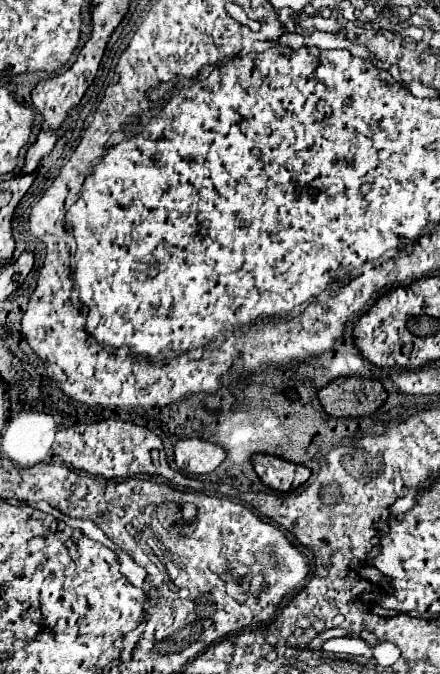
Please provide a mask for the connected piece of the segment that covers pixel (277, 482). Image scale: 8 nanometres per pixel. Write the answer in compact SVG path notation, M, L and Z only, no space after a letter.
M254 454L252 466L258 474L258 478L278 492L290 492L296 490L300 484L304 484L310 478L310 470L306 466L286 462L282 458L270 456L270 454Z

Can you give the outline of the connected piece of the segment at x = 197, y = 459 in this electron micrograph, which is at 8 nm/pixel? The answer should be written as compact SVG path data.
M184 438L174 448L176 466L182 472L208 474L216 470L224 462L224 458L226 458L224 448L200 438Z

